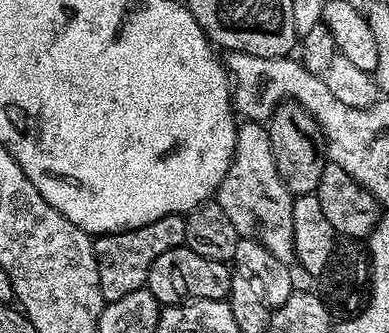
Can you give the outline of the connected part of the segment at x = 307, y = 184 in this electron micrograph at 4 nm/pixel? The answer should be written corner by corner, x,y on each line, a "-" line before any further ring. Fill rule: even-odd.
295,100
283,101
280,105
278,105
277,110
274,111
273,116
269,118
267,128
269,131
269,138
271,139
271,151
275,155
275,167
283,179
283,183
289,188
290,193
292,193
294,197
302,197
308,193
316,193
317,188
319,187
319,175
323,175
323,167
327,163
326,154
323,152
325,148
325,137
321,133
321,128
319,127
317,120
313,118
313,116
311,116
309,112
299,104
299,102

